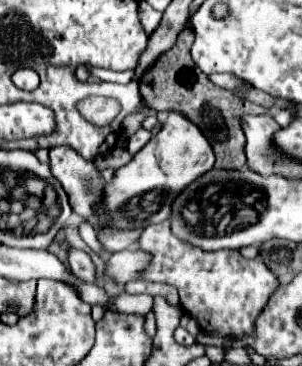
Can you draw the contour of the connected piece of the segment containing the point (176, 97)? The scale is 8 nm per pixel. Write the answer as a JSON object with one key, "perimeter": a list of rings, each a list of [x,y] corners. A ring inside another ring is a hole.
{"perimeter":[[[183,29],[177,37],[177,43],[169,51],[165,51],[151,67],[145,69],[145,73],[139,79],[143,105],[159,113],[163,111],[183,113],[191,123],[199,125],[201,133],[207,137],[207,141],[211,141],[211,147],[217,157],[215,167],[241,169],[245,165],[245,135],[239,119],[249,111],[253,113],[267,113],[267,111],[255,103],[249,105],[231,91],[215,87],[209,81],[209,77],[199,67],[193,65],[191,45],[193,45],[193,33],[191,29]]]}

